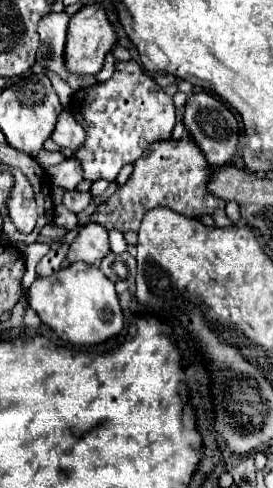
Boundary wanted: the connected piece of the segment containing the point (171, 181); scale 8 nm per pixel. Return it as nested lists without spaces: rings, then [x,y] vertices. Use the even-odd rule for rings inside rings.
[[[191,134],[179,138],[179,140],[159,140],[153,142],[143,158],[135,162],[135,170],[127,184],[119,186],[119,190],[109,198],[109,202],[103,202],[99,210],[91,216],[93,222],[105,226],[107,230],[119,228],[125,230],[139,230],[141,216],[157,206],[167,206],[179,214],[185,216],[197,216],[197,214],[211,214],[217,208],[225,206],[225,200],[213,196],[209,192],[211,182],[211,166],[205,160],[205,154],[195,146],[195,140]]]

